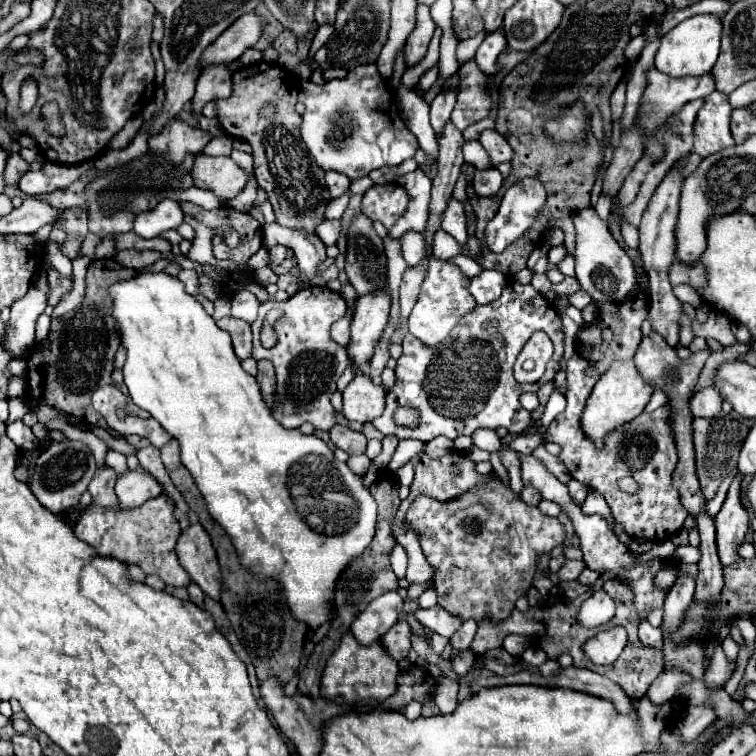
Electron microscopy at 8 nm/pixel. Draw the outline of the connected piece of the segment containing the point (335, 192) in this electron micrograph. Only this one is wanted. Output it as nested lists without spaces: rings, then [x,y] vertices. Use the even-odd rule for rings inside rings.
[[[326,172],[326,186],[330,190],[330,198],[338,198],[346,192],[350,180],[344,176],[344,174],[338,174],[338,172]]]

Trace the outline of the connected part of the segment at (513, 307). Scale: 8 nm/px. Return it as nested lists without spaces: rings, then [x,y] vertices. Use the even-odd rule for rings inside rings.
[[[512,280],[504,286],[502,290],[502,296],[486,306],[476,306],[470,314],[466,314],[464,318],[460,318],[458,326],[454,328],[452,332],[452,368],[450,368],[450,350],[436,350],[436,348],[430,348],[430,346],[424,346],[424,342],[420,342],[416,336],[412,334],[406,334],[404,336],[404,354],[398,358],[398,364],[394,368],[396,372],[396,384],[386,392],[386,408],[382,412],[382,416],[378,416],[372,424],[382,432],[382,434],[396,434],[398,440],[404,440],[404,438],[412,438],[412,440],[420,440],[420,442],[428,442],[440,434],[448,436],[450,440],[466,434],[470,436],[474,430],[478,428],[498,428],[498,426],[504,426],[512,436],[518,436],[522,434],[528,424],[530,424],[530,412],[524,410],[520,406],[520,394],[524,392],[538,392],[538,388],[552,380],[554,374],[556,374],[556,364],[558,360],[562,358],[562,352],[564,352],[564,332],[562,332],[562,322],[560,322],[560,316],[558,312],[554,310],[554,306],[550,302],[546,302],[546,298],[534,290],[532,284],[526,284],[522,286],[520,282]],[[486,322],[496,322],[498,324],[498,338],[500,342],[482,342],[482,324]],[[534,332],[546,332],[550,336],[550,340],[554,342],[554,354],[552,354],[552,360],[548,362],[548,368],[544,372],[544,376],[534,382],[534,384],[518,384],[512,376],[512,364],[516,360],[516,356],[520,354],[522,346],[528,342],[528,338],[534,334]],[[400,402],[410,402],[414,408],[418,408],[420,412],[420,426],[414,428],[414,430],[408,430],[408,428],[400,428],[392,422],[392,412],[396,410],[396,404]]]

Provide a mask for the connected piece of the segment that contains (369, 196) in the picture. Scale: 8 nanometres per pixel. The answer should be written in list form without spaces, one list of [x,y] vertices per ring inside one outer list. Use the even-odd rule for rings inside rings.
[[[374,184],[362,198],[362,212],[370,220],[380,220],[386,228],[392,228],[394,222],[406,212],[408,194],[404,186],[392,184]]]

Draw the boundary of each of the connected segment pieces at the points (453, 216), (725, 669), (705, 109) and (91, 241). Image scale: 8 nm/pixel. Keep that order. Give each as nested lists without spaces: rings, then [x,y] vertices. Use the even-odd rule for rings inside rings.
[[[450,198],[450,200],[448,200],[448,208],[446,208],[444,220],[442,220],[442,230],[448,232],[452,238],[456,238],[456,242],[458,242],[460,246],[464,246],[466,240],[468,240],[464,206],[462,206],[456,198]]]
[[[722,640],[716,642],[716,650],[712,654],[712,658],[708,660],[708,666],[706,666],[706,672],[704,672],[704,684],[712,686],[714,688],[724,688],[726,682],[732,678],[732,674],[736,672],[738,664],[736,660],[730,662],[722,650]]]
[[[714,90],[706,100],[694,124],[694,152],[700,158],[708,158],[734,144],[730,134],[732,106],[728,96]]]
[[[88,232],[86,238],[84,238],[84,242],[82,242],[82,250],[80,250],[80,254],[82,254],[82,256],[88,256],[88,258],[94,258],[94,250],[96,250],[98,242],[100,242],[100,238],[96,238],[94,234]]]

